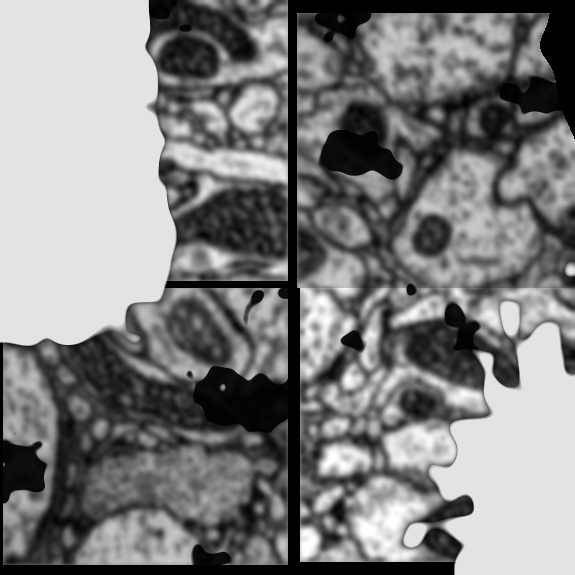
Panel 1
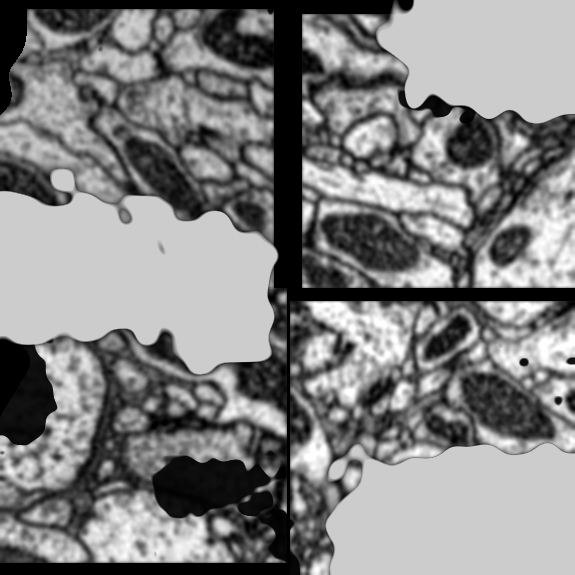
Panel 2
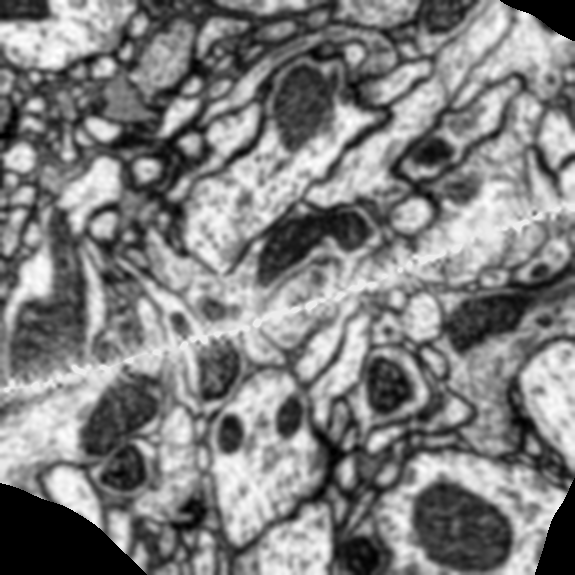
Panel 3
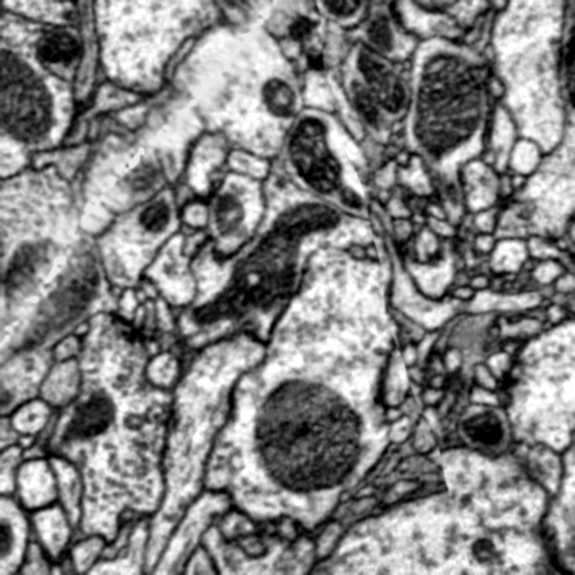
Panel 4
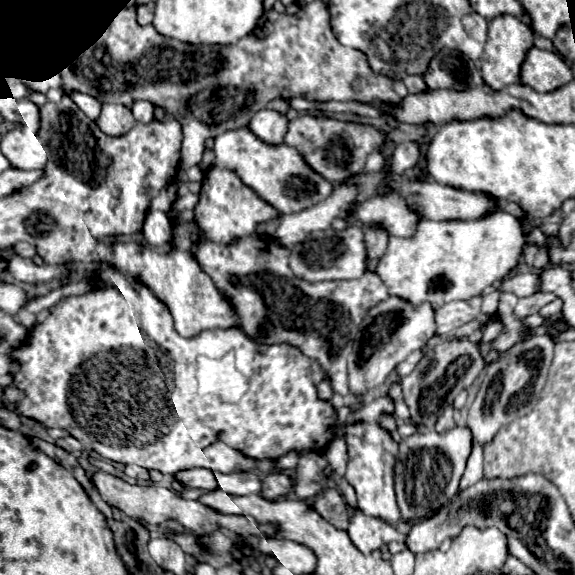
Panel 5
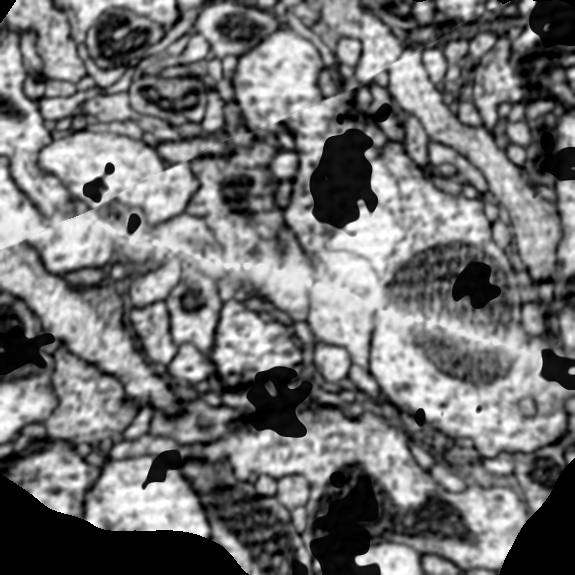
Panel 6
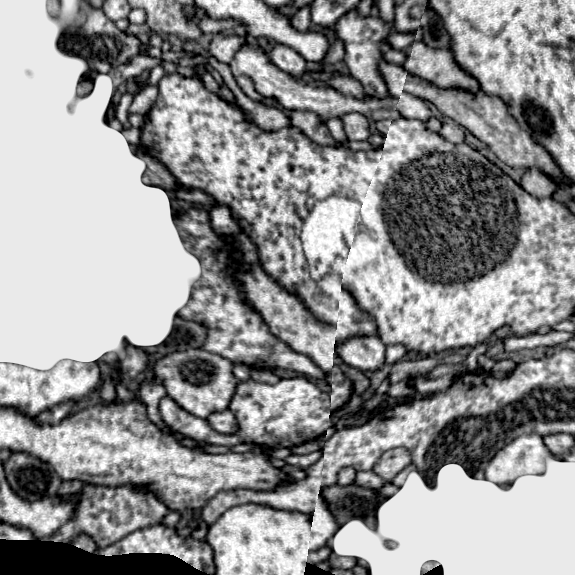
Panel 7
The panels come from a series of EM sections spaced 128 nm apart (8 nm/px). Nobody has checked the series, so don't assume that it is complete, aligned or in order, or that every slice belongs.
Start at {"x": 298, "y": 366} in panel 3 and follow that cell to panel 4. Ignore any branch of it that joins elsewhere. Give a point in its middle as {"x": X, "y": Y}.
{"x": 208, "y": 154}

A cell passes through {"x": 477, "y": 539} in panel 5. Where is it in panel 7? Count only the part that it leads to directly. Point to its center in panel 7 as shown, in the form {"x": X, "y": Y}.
{"x": 114, "y": 8}

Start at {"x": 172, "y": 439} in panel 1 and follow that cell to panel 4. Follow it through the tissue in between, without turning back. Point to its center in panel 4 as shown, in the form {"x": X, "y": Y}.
{"x": 400, "y": 430}

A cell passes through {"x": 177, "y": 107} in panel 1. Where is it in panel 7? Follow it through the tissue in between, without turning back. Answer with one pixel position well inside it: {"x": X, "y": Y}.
{"x": 365, "y": 477}

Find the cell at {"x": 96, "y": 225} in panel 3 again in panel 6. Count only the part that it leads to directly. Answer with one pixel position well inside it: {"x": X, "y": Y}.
{"x": 415, "y": 138}

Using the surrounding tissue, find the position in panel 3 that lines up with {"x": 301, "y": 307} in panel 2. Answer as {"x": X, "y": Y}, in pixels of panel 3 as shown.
{"x": 267, "y": 212}

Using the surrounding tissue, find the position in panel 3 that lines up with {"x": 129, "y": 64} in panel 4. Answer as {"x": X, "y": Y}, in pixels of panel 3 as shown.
{"x": 314, "y": 525}

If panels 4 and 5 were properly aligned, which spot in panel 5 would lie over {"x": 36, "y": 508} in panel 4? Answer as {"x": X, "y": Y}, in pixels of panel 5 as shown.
{"x": 13, "y": 148}

